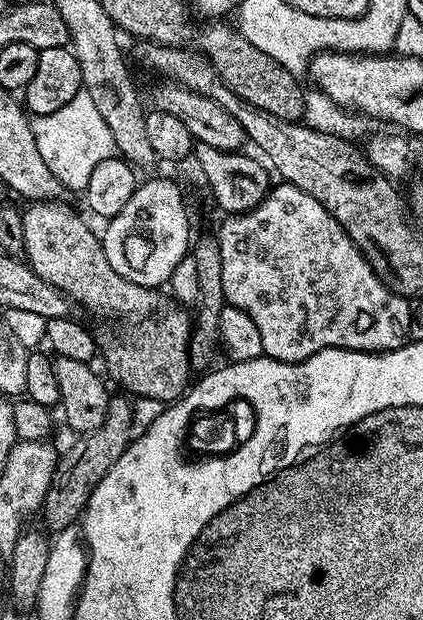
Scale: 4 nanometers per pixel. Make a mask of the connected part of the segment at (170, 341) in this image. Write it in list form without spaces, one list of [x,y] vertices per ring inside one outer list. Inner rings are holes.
[[[63,201],[32,202],[28,206],[31,208],[22,212],[26,262],[31,264],[37,277],[49,281],[49,285],[63,292],[68,300],[76,304],[79,302],[89,314],[99,319],[120,319],[123,322],[123,335],[117,336],[107,347],[107,367],[126,392],[141,399],[156,399],[164,405],[174,403],[188,390],[193,379],[190,361],[192,316],[188,312],[186,315],[182,306],[170,307],[167,303],[159,303],[160,292],[156,288],[139,287],[133,281],[121,277],[117,269],[109,265],[109,257],[105,257],[102,238],[96,232],[94,235],[90,225],[65,204]]]

